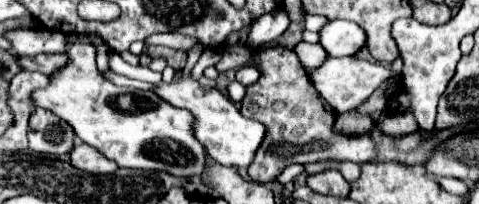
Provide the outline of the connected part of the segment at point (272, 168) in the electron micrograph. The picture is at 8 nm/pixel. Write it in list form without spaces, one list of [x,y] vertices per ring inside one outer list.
[[[270,46],[260,52],[258,68],[262,72],[260,80],[246,88],[246,96],[240,104],[240,112],[246,118],[262,122],[268,130],[262,150],[258,150],[256,160],[248,168],[248,174],[258,184],[274,182],[276,176],[292,162],[320,162],[320,160],[350,160],[350,162],[370,162],[376,158],[376,146],[372,138],[358,136],[348,138],[336,134],[332,124],[336,120],[334,108],[320,98],[304,68],[298,62],[298,56],[282,46]]]

